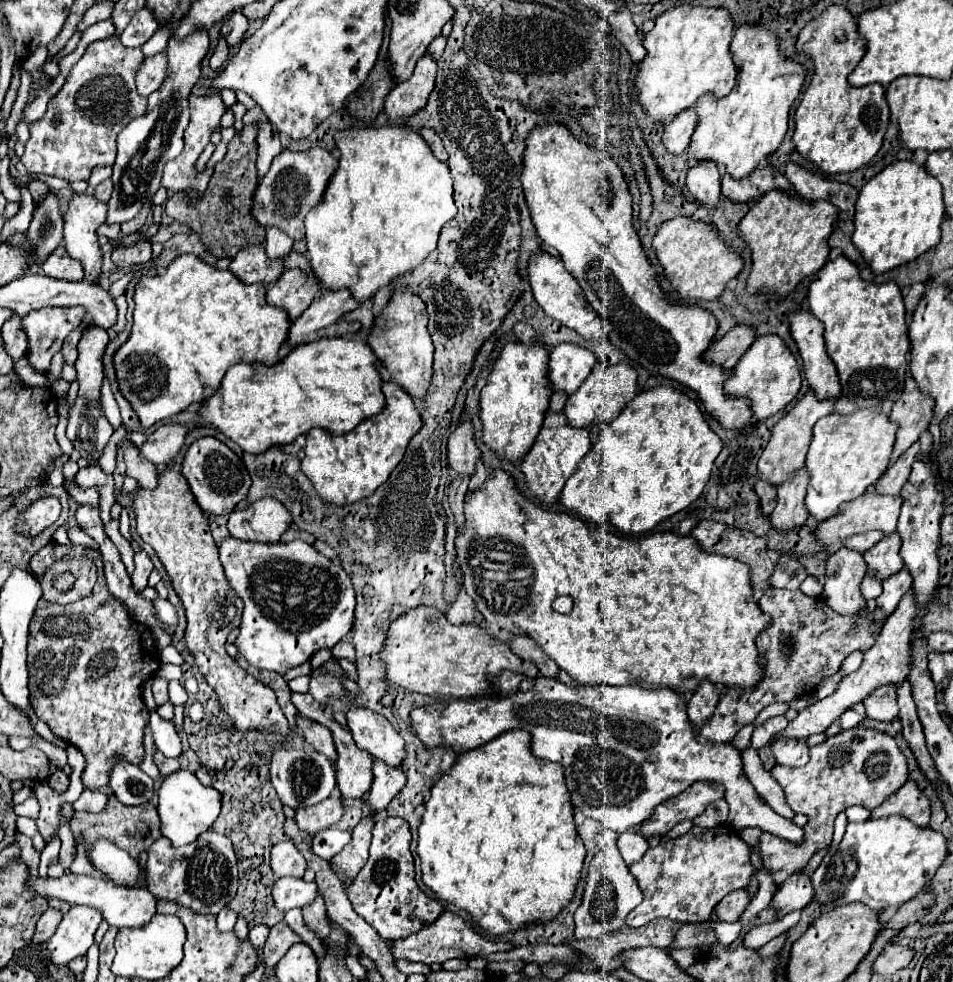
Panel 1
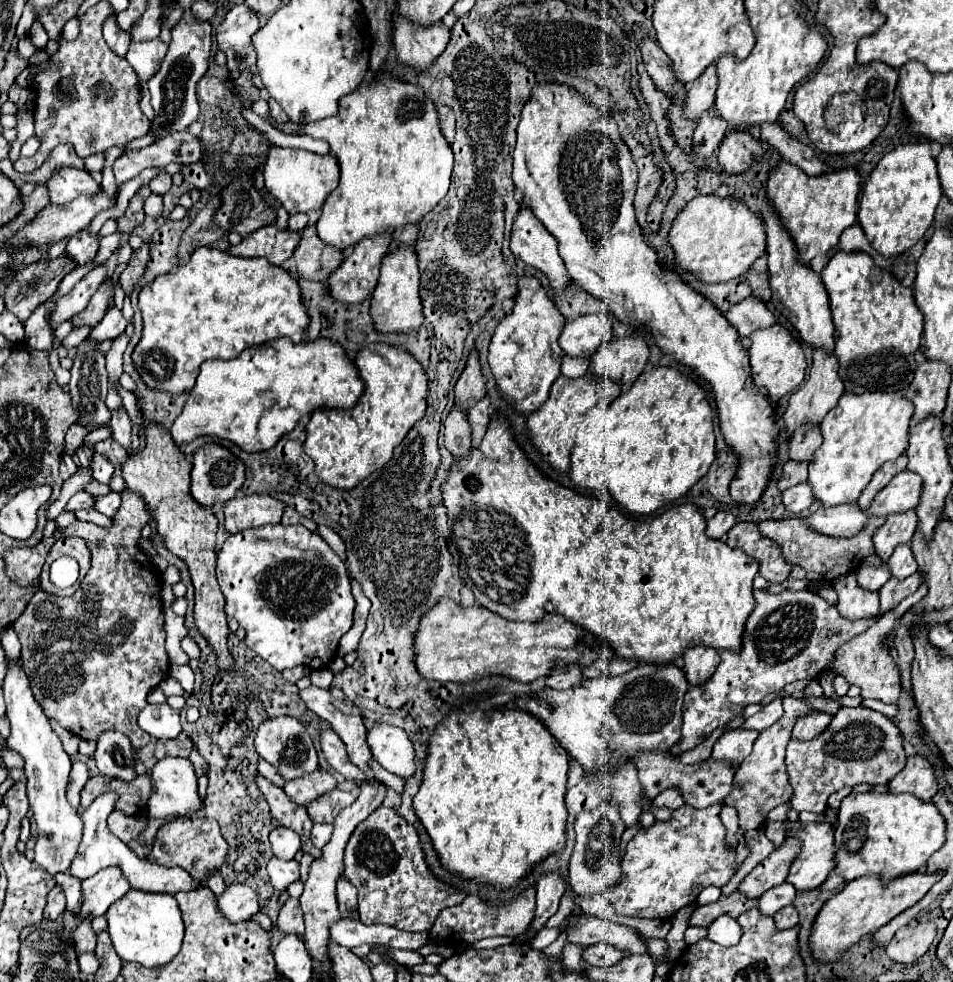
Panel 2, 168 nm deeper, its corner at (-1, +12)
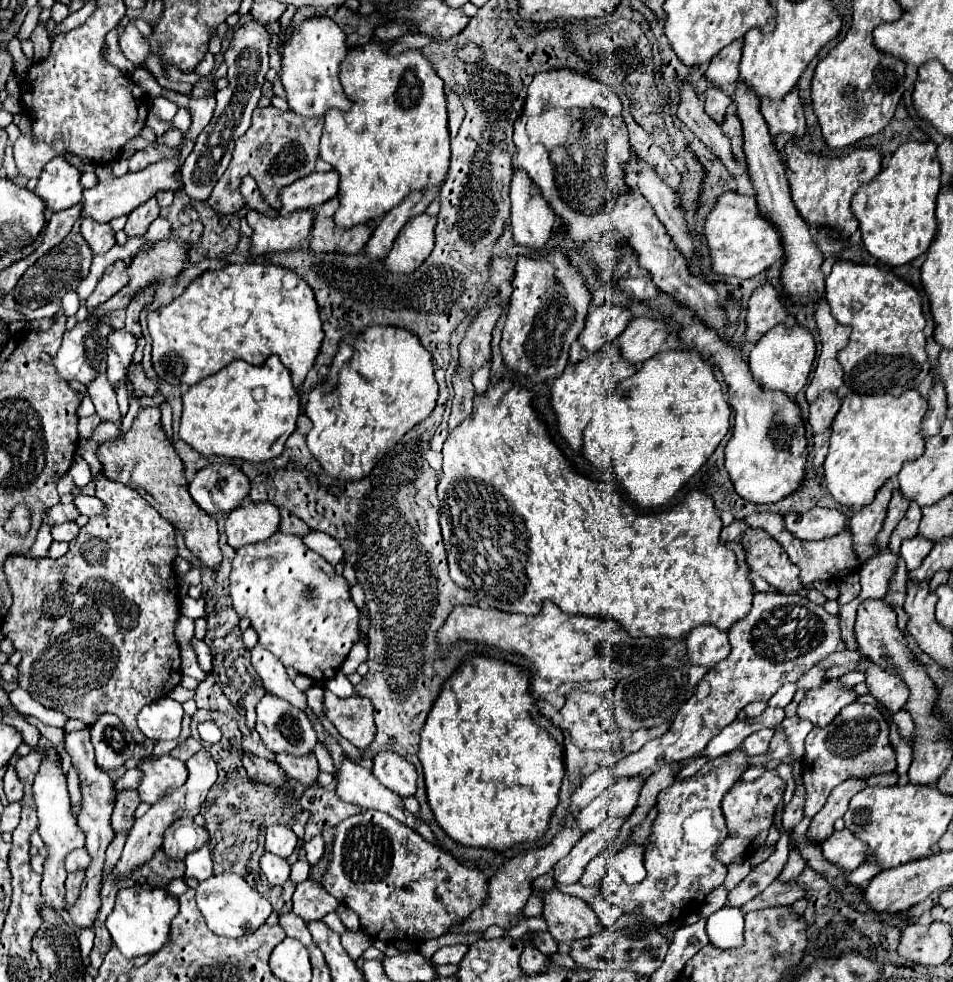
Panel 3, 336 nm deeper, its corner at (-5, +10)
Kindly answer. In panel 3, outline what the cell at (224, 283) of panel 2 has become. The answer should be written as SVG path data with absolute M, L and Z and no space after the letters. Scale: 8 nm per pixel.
M257 261L243 265L231 263L219 271L203 273L183 291L181 297L159 311L151 311L147 321L149 335L153 339L155 371L161 381L171 385L193 385L209 375L215 375L235 359L247 361L251 365L263 365L269 355L277 355L291 371L293 387L297 389L307 371L313 367L323 341L317 301L311 287L291 269Z

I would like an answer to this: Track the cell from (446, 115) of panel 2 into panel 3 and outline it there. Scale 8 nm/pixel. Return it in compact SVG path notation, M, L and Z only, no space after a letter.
M447 91L447 107L449 107L449 133L451 133L451 137L455 137L463 117L465 117L465 109L453 91Z

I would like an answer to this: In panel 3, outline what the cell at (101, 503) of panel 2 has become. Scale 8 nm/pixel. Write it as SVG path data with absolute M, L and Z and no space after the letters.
M77 495L73 499L77 511L81 515L87 515L87 517L93 517L93 515L99 515L103 511L103 503L97 499L97 497L83 497L83 495Z

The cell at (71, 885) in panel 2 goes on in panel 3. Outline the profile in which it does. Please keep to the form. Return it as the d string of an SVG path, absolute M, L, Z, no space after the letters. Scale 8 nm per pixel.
M81 929L81 931L79 931L81 955L83 955L83 959L85 959L85 961L89 961L89 951L91 951L91 947L93 947L93 937L95 937L93 929Z

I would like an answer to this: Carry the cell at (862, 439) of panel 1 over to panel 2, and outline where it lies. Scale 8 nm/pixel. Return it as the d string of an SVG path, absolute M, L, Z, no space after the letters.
M845 393L837 407L819 423L823 445L815 451L815 459L809 463L809 483L815 499L823 505L855 503L873 473L885 461L893 461L905 453L911 417L911 401L897 393Z

